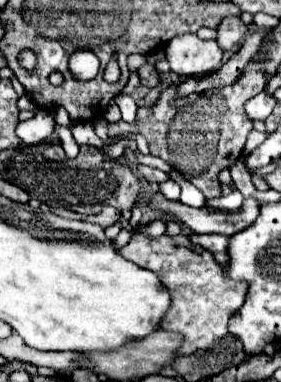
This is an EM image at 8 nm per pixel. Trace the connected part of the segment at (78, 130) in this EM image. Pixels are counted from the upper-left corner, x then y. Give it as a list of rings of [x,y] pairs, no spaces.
[[[83,121],[78,123],[71,129],[72,135],[79,146],[91,145],[101,149],[103,147],[102,141],[97,137],[92,123],[89,121]]]

